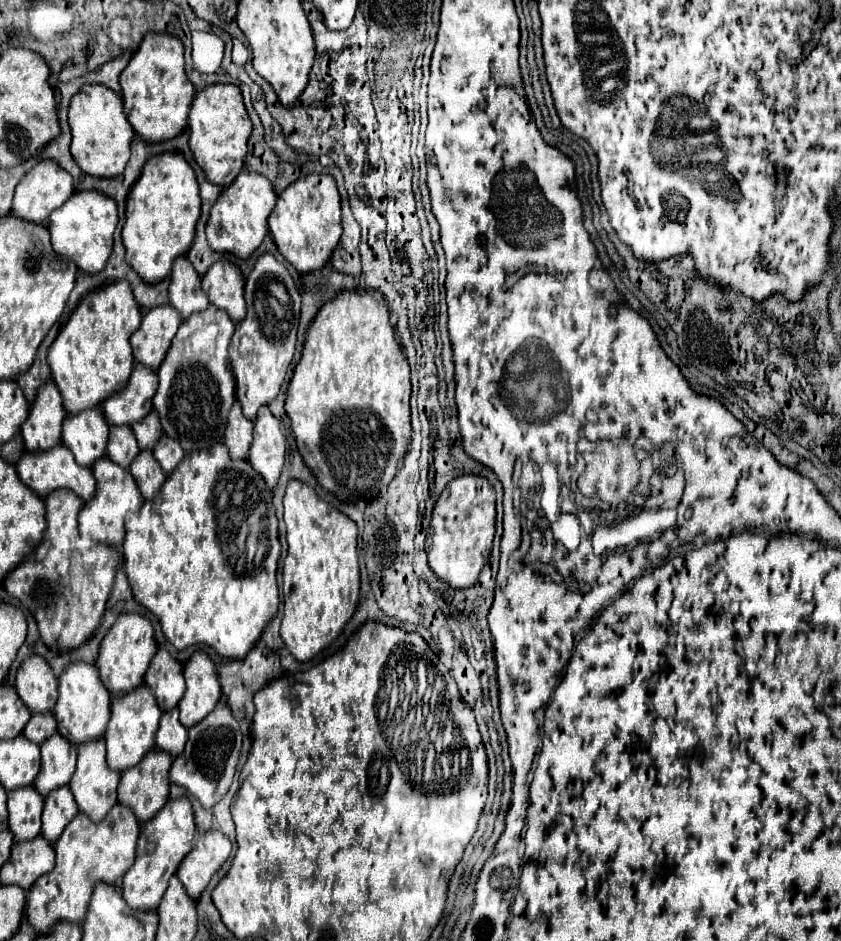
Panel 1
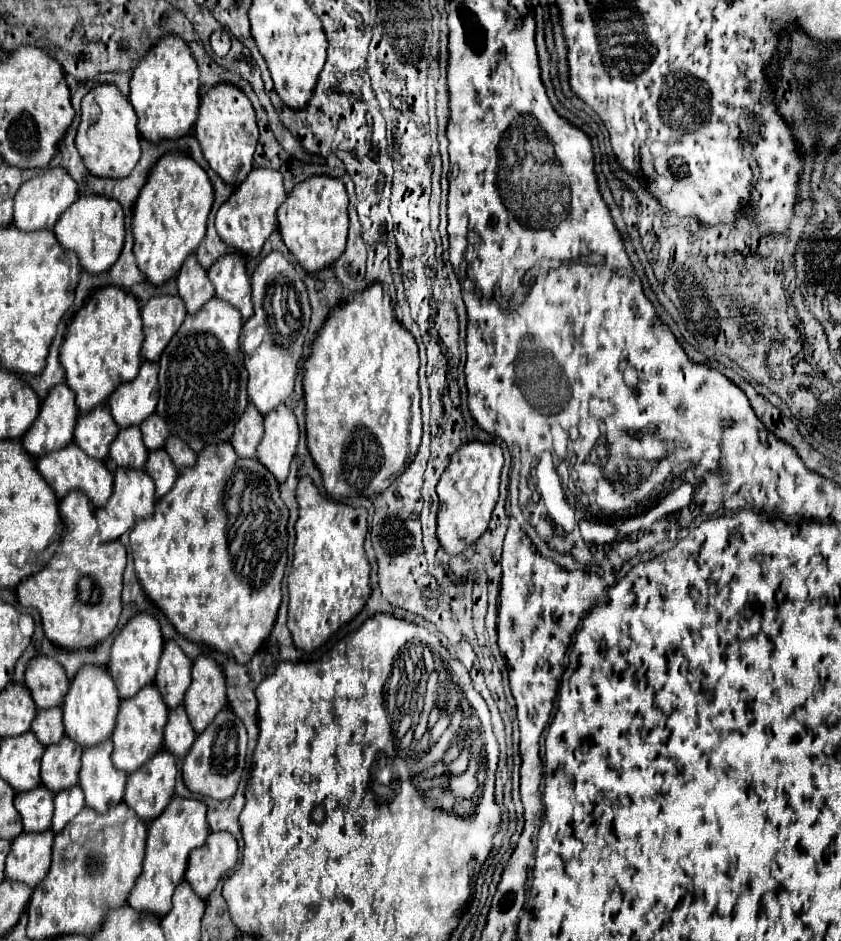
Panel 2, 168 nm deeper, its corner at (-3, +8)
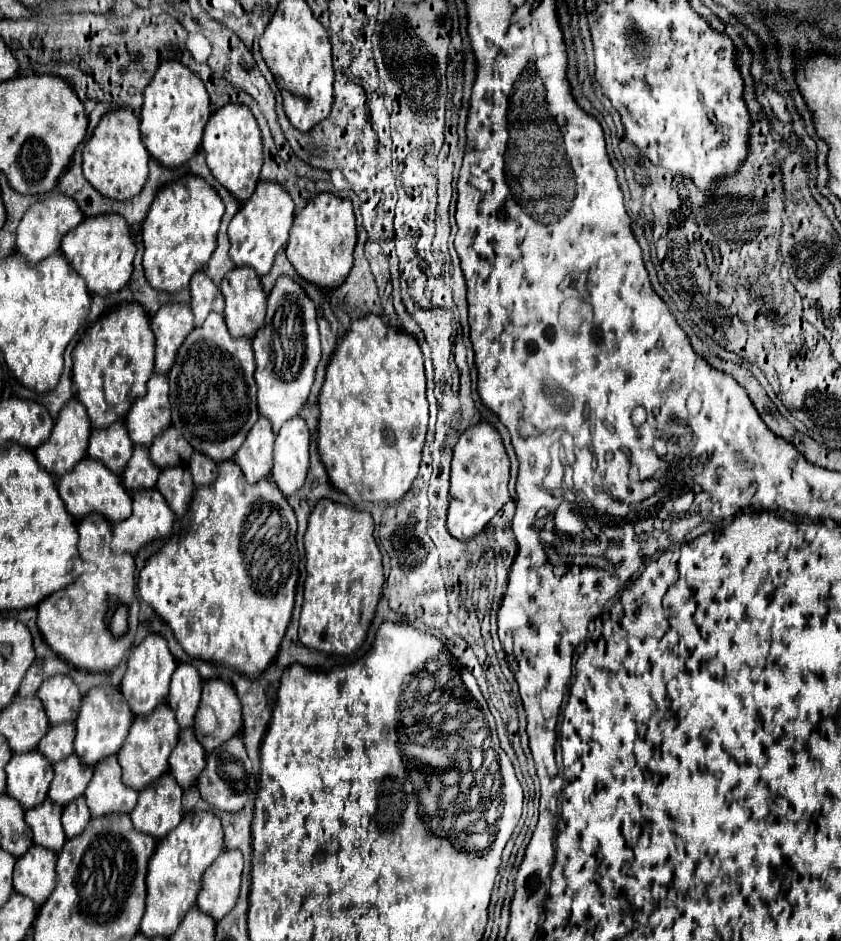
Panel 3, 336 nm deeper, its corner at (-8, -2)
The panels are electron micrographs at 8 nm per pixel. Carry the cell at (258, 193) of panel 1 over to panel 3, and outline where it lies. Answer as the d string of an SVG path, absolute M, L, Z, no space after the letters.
M259 182L255 194L241 206L235 218L229 224L229 240L231 250L229 256L237 266L251 266L259 276L265 276L275 260L279 248L287 244L289 228L293 224L295 206L287 190L275 182Z

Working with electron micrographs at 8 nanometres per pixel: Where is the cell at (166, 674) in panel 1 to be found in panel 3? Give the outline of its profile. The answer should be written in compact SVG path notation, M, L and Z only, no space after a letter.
M179 664L173 678L167 704L173 708L179 728L191 728L201 698L201 676L195 666Z

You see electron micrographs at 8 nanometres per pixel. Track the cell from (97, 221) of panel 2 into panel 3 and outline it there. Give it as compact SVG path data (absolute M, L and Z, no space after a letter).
M107 214L107 218L85 218L67 238L63 238L63 256L75 268L75 272L85 280L91 294L109 296L119 292L133 274L135 242L131 240L129 226L119 218L119 214Z

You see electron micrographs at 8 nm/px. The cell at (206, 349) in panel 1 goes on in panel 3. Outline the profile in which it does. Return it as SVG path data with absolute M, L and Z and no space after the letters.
M209 314L205 324L201 328L195 328L183 342L183 346L179 348L179 354L177 354L177 360L173 364L173 368L169 370L169 384L171 384L171 416L173 416L173 428L179 430L179 434L183 434L183 438L187 438L187 442L191 442L191 446L211 458L215 458L219 462L219 458L223 460L231 460L233 454L239 450L239 446L243 444L243 440L247 438L251 426L257 422L259 418L259 412L257 412L257 384L255 384L255 378L253 378L253 372L255 372L255 358L253 358L253 348L251 348L251 340L249 338L233 338L227 330L227 324L225 324L225 318L223 314Z

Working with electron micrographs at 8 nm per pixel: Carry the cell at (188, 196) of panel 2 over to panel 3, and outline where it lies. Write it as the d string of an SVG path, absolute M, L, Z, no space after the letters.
M185 176L159 190L143 222L143 268L147 282L155 290L179 292L189 286L195 272L205 270L217 248L217 230L223 212L225 206L219 194L201 176Z

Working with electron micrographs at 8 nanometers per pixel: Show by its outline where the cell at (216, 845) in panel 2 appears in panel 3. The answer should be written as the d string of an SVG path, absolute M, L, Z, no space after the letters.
M235 850L223 852L203 874L203 888L197 898L197 908L213 920L221 920L237 902L241 872L243 856Z

